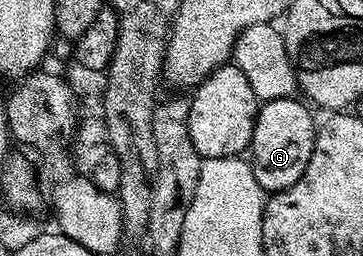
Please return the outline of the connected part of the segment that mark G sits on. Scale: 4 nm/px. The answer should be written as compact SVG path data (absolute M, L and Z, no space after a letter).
M298 97L267 99L259 106L248 155L252 160L256 181L260 181L263 191L283 191L304 173L312 157L316 134L316 119L314 123L309 110L311 108Z

